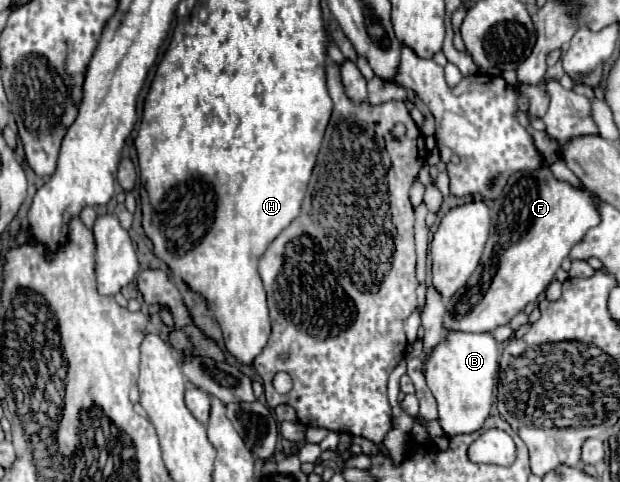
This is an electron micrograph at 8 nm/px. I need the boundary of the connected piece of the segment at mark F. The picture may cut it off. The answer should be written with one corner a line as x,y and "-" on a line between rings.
548,168
512,174
500,198
494,200
490,218
490,238
486,242
478,270
472,274
466,286
446,302
444,330
448,332
492,332
498,326
510,324
510,320
522,312
528,302
536,302
536,298
548,288
570,248
578,244
592,226
600,224
598,198
588,188
574,188
556,180

